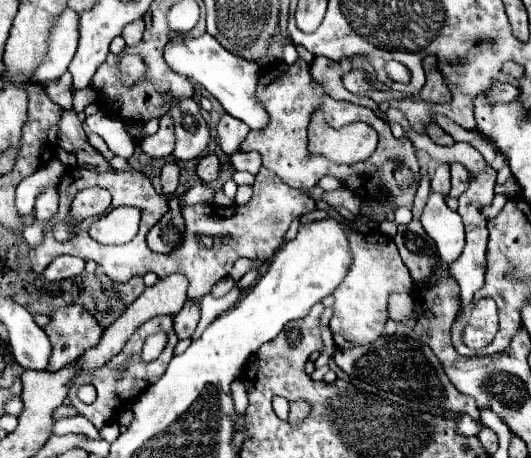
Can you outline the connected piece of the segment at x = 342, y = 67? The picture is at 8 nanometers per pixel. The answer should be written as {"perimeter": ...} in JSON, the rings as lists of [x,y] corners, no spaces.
{"perimeter":[[[317,56],[313,66],[311,66],[311,76],[317,84],[323,86],[323,90],[337,98],[337,100],[349,100],[353,104],[361,104],[361,106],[367,106],[371,110],[377,110],[377,104],[369,98],[361,98],[357,94],[351,94],[349,90],[345,90],[343,86],[343,74],[351,72],[351,70],[357,70],[359,66],[369,66],[367,58],[359,56],[359,58],[353,58],[353,60],[341,60],[341,62],[331,62],[329,58],[323,58],[323,56]]]}

